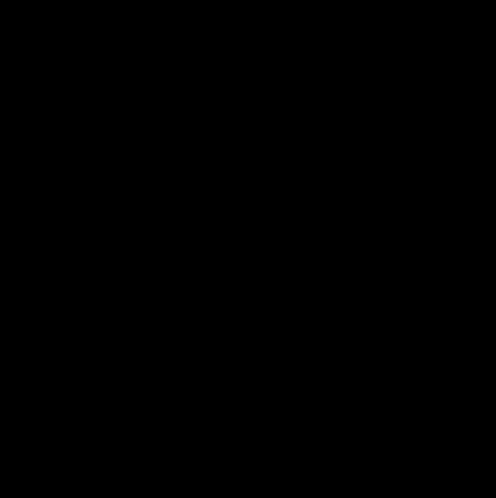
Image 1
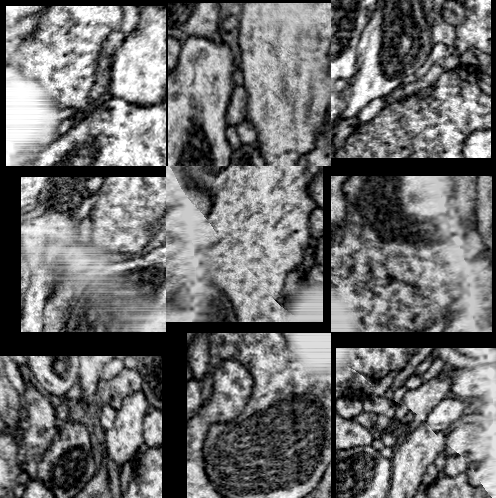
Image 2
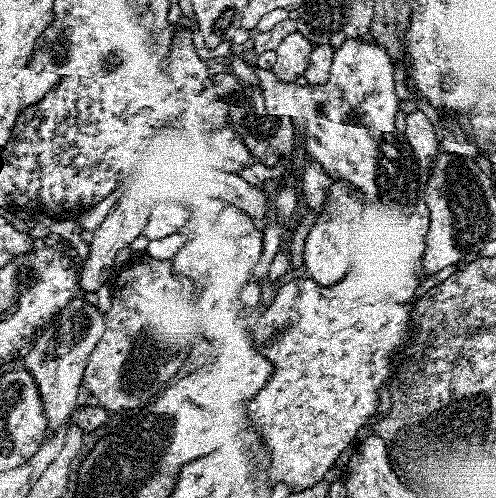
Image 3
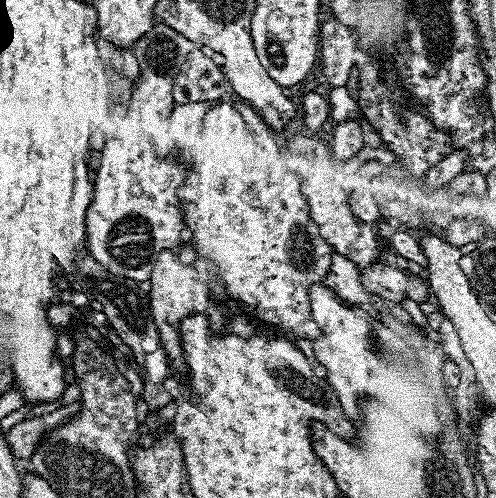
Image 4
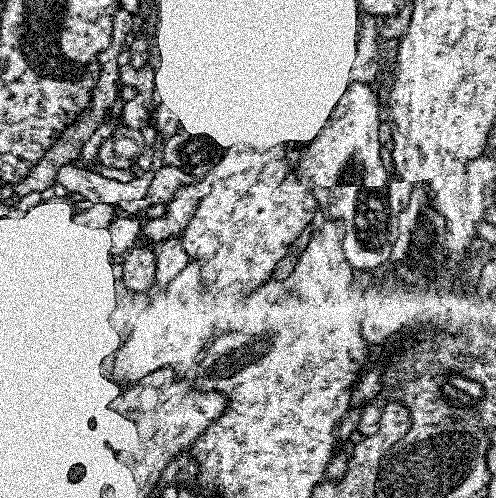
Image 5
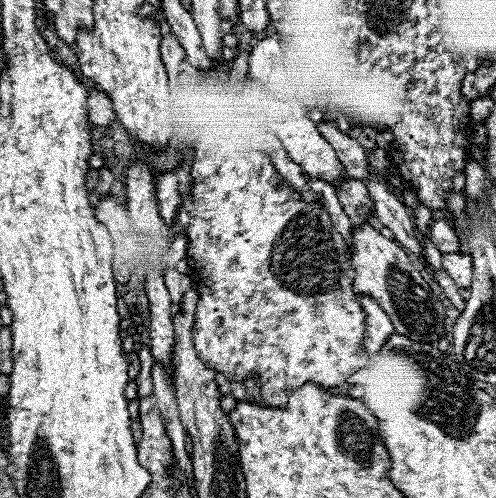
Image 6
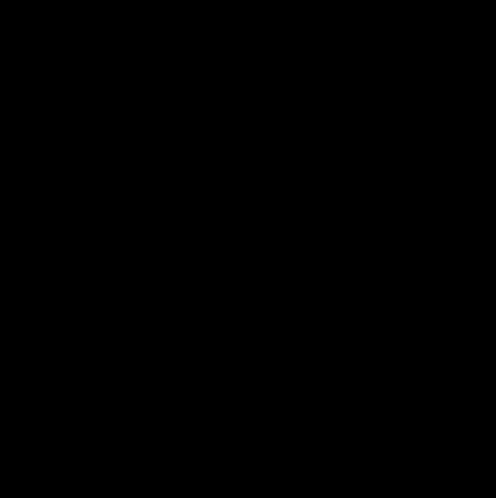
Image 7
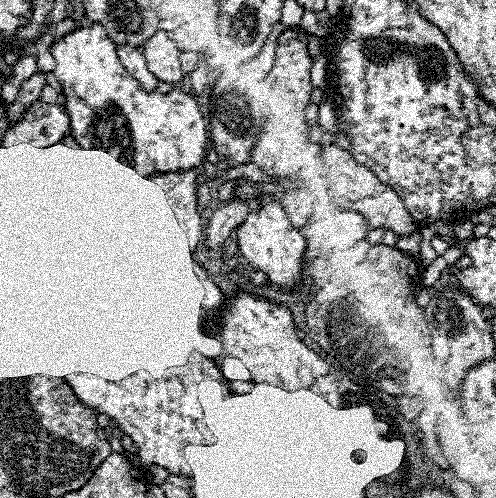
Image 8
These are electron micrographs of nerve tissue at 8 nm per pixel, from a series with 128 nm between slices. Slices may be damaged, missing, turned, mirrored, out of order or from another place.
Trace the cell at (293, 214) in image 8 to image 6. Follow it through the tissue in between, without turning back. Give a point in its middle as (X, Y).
(377, 329)

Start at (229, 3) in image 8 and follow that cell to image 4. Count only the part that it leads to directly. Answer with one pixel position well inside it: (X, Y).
(284, 25)

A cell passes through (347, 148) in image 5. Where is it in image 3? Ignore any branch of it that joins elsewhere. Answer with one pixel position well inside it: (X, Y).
(346, 138)

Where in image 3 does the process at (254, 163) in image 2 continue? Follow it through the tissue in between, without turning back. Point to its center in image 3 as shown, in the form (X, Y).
(465, 215)

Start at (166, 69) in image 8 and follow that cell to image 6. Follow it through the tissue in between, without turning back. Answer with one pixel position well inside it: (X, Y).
(275, 299)

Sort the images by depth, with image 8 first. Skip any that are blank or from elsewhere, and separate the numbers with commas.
8, 3, 2, 5, 4, 6

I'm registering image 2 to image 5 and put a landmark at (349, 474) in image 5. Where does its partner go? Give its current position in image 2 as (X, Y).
(302, 276)

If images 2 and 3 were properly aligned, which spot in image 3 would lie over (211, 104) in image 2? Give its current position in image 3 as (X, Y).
(367, 120)

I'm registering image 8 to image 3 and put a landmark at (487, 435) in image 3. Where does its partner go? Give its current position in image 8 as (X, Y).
(0, 442)

